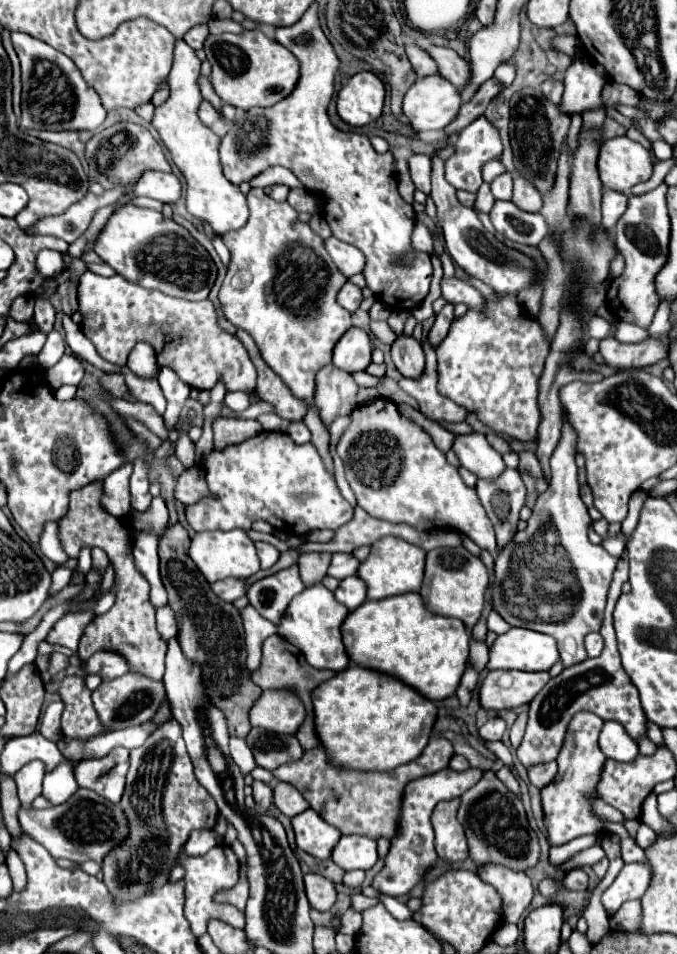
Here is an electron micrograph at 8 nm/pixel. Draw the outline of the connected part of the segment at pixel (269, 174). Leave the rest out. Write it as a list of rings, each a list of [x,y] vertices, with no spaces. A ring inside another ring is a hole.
[[[270,166],[260,176],[254,176],[250,180],[250,186],[252,188],[268,188],[272,184],[286,184],[290,188],[304,188],[302,182],[290,170],[286,170],[282,166]]]

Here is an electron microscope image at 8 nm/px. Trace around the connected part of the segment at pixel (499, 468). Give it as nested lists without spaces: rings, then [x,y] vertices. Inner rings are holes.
[[[480,432],[456,434],[452,450],[458,456],[460,464],[474,472],[478,478],[498,478],[506,468],[502,456],[488,444],[486,436]]]

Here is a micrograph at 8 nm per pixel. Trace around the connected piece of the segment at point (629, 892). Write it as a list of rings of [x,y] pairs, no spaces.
[[[624,864],[614,884],[606,888],[602,894],[602,906],[606,908],[606,914],[612,918],[626,900],[642,898],[648,882],[650,872],[644,864]]]

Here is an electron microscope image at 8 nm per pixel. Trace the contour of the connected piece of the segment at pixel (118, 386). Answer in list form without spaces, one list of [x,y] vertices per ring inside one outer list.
[[[104,374],[100,378],[100,384],[104,390],[110,392],[112,398],[120,398],[120,400],[128,400],[128,402],[136,402],[136,398],[130,394],[126,382],[124,382],[124,376],[122,374]]]

